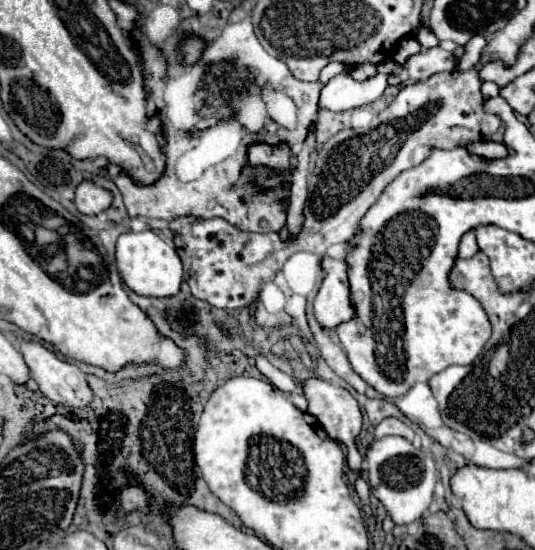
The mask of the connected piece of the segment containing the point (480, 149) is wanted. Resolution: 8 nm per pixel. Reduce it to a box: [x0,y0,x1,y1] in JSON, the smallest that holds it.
[464,140,508,160]

